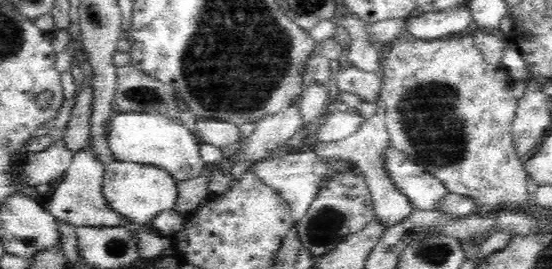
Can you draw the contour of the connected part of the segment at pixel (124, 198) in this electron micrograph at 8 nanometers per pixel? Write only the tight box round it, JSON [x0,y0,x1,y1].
[103,161,179,225]

